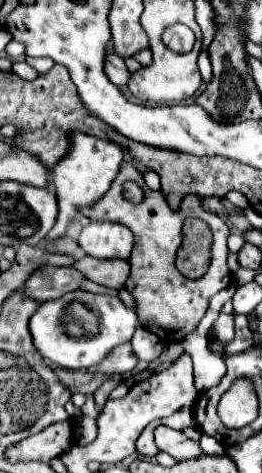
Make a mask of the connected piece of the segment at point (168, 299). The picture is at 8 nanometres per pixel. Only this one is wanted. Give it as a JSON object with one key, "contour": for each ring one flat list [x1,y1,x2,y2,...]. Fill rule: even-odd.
{"contour":[[129,162,121,164,121,170,117,178,113,180,113,186,107,190,105,198,97,202,97,206,89,206,89,210,81,210,83,216,89,220,113,220,113,222,123,222,133,234,135,234,135,246,131,252,131,276,125,284,125,288,135,296,137,300,137,316,143,328,149,326,151,332,161,336,165,342,179,342,185,336,189,336,201,318,205,316,209,308,209,300,223,288,227,288,233,282,233,274,227,268,227,236,229,236,229,226,225,220,201,206,201,198,197,194,187,194,181,202,179,212,173,212,169,204,165,202,165,196,161,192,153,192,145,188,143,172,135,168],[133,180,137,182,145,192,147,198,141,204,131,204,123,198,123,182],[187,216,197,216,205,220,211,230,213,230,213,248,211,248,211,266,209,270,197,278,185,278,177,268,175,268,175,256,177,256,177,240,183,240,183,222]]}

